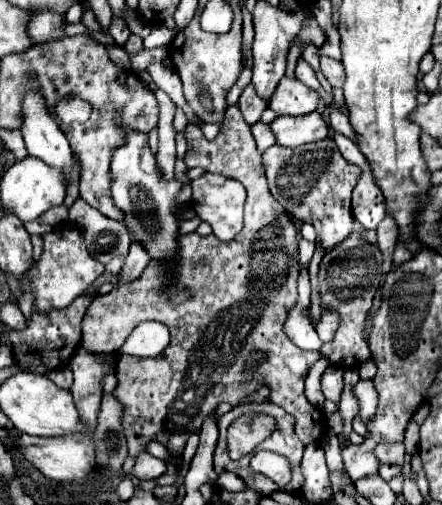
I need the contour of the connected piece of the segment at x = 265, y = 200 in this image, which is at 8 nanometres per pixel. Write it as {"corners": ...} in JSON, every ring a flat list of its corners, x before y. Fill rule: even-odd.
{"corners":[[227,107,221,131,213,141,201,139,201,129,193,129,193,125,187,125,185,131,189,145,185,155,187,167,203,167,209,173,221,173,243,183,247,191,245,225,235,239,223,243,217,237,199,237,197,233,179,239,177,259,173,259,173,263,177,263,175,275,179,275,177,283,193,287,193,299,181,305,165,303,165,299,161,299,161,283,165,281,167,263,153,259,133,283,123,283,107,295,97,295,83,319,83,347,87,351,103,349,103,339,109,339,109,325,135,327,141,321,159,321,169,327,171,343,159,357,119,357,115,371,119,387,113,395,125,407,123,431,129,457,137,459,141,451,147,451,149,441,163,443,169,453,165,463,173,465,177,471,177,489,183,485,183,475,179,473,187,437,201,431,205,417,217,403,227,401,237,407,241,397,255,393,263,385,271,391,269,401,295,417,295,433,305,445,315,441,315,433,317,441,323,435,325,417,317,411,315,431,315,407,304,393,307,371,321,355,295,347,283,333,287,311,297,301,299,229,293,221,285,219,283,209,269,193,261,153,249,129,239,107],[249,349,265,351,269,359,249,373,243,373]]}

